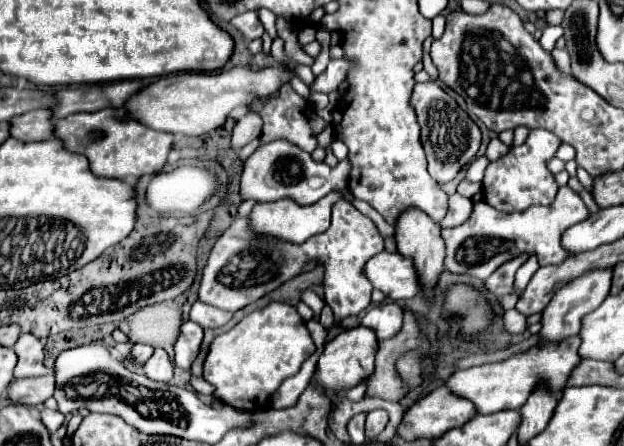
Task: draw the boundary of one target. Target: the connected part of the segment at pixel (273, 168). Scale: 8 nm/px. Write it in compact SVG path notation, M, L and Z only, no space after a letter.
M275 140L271 144L259 146L245 162L241 184L239 184L239 196L243 202L247 200L275 202L281 198L293 198L297 204L307 206L307 204L315 204L323 196L327 196L331 190L345 188L349 180L349 172L351 172L349 158L341 160L335 168L329 168L323 162L313 162L311 154L299 150L287 140Z

